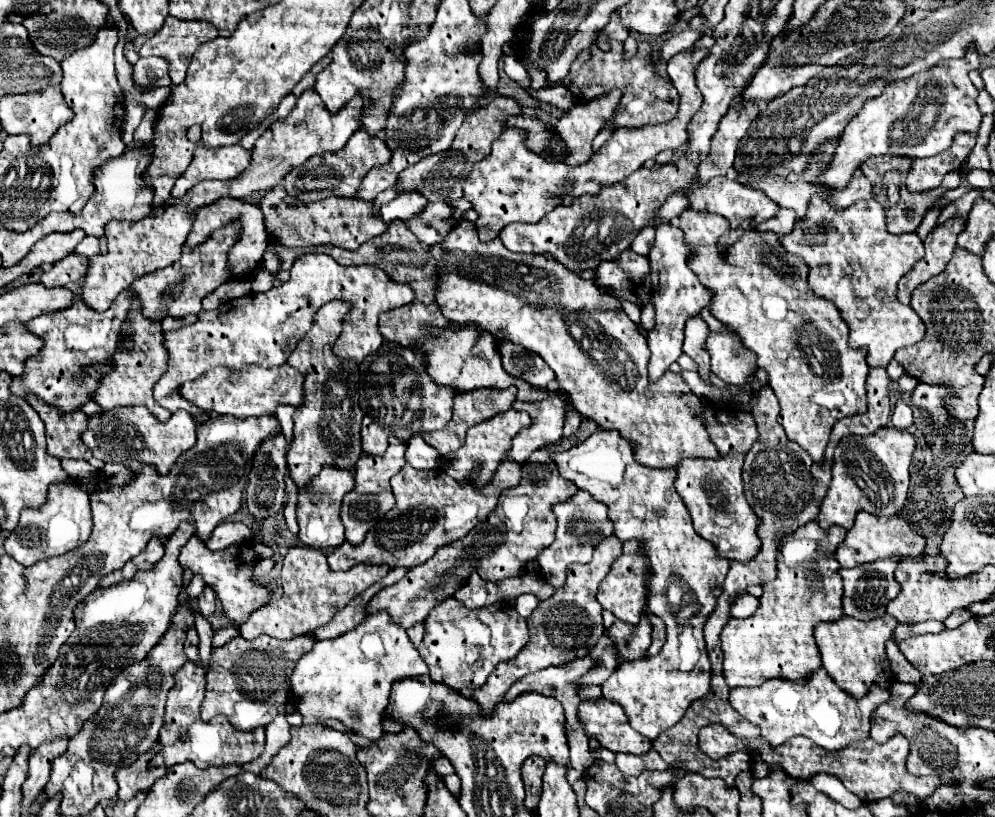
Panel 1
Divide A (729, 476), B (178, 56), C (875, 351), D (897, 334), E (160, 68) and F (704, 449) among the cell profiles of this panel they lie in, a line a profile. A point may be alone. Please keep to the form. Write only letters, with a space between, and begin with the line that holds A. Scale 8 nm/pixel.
A
B
C D
E
F

